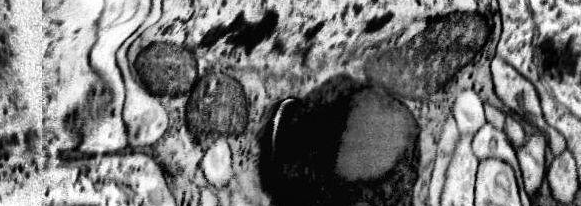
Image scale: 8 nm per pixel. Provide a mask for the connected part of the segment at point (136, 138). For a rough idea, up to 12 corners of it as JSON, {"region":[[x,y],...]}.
{"region":[[127,48],[117,64],[127,90],[123,120],[131,148],[159,142],[169,116],[159,96],[141,88],[129,72]]}

